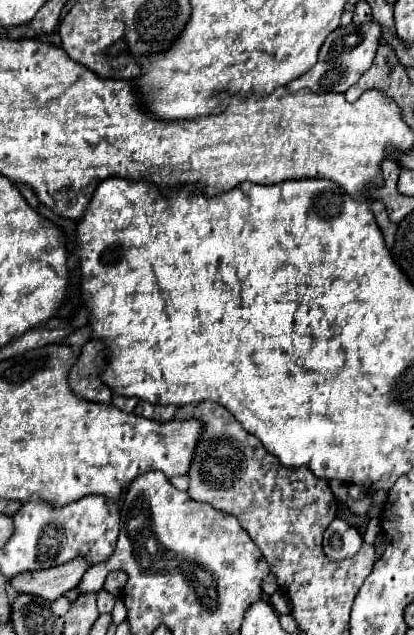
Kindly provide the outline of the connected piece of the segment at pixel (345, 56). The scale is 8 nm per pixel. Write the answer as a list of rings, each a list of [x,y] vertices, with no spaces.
[[[373,18],[365,24],[361,24],[361,32],[355,26],[347,26],[347,28],[339,26],[323,42],[323,46],[319,50],[317,64],[311,70],[307,70],[305,74],[301,74],[299,78],[291,80],[287,84],[287,88],[291,92],[299,92],[299,90],[323,92],[323,78],[331,78],[327,82],[327,86],[331,86],[333,92],[345,92],[349,86],[353,86],[361,78],[363,72],[367,72],[371,68],[375,52],[379,48],[379,38],[381,38],[381,30],[379,30],[379,24]]]

